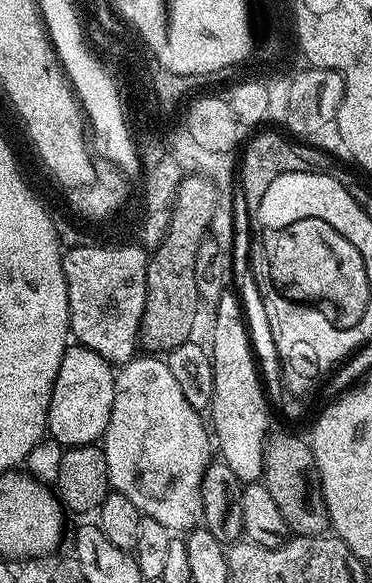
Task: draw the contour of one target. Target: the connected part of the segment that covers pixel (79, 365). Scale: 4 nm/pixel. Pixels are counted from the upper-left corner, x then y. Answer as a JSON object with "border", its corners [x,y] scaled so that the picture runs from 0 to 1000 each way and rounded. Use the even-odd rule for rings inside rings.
{"border":[[[180,595],[140,662],[124,731],[132,746],[169,765],[250,762],[285,746],[306,688],[309,633],[245,597]]]}

